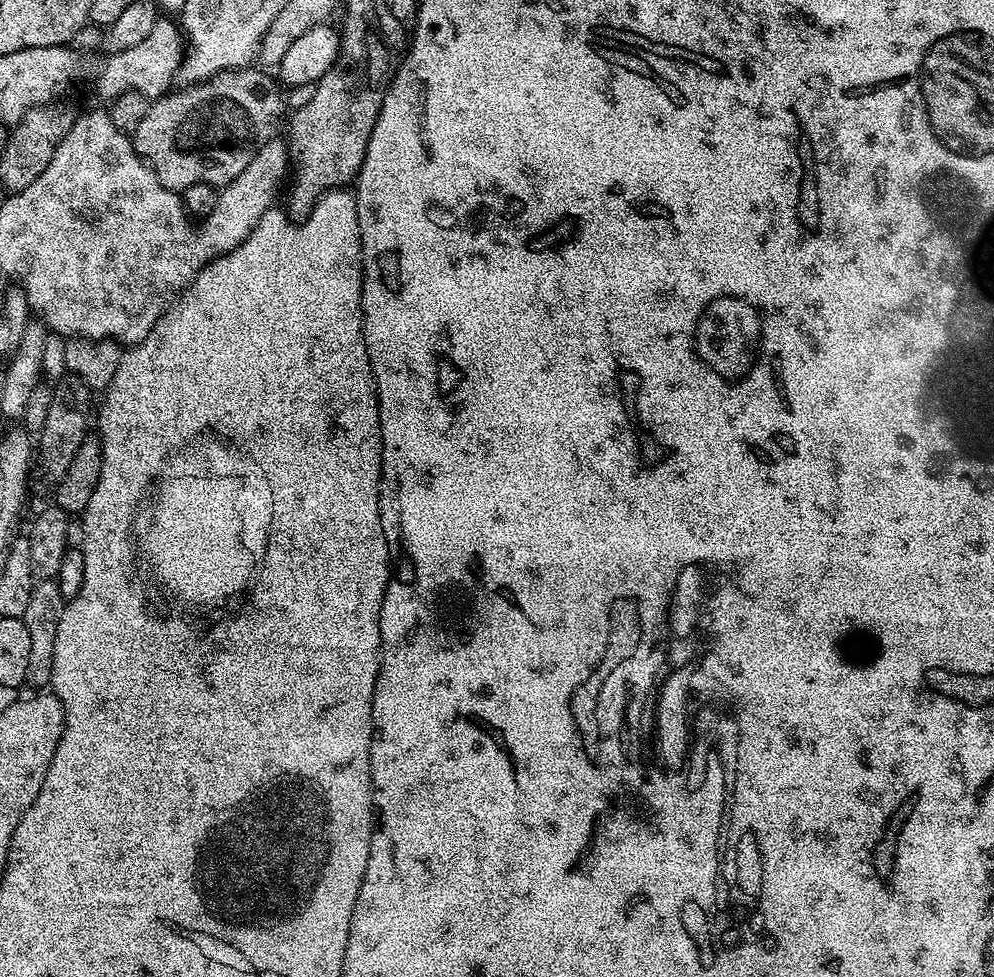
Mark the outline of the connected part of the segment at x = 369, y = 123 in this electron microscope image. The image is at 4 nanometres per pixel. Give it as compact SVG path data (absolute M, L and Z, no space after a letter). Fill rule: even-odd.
M329 72L311 89L312 97L292 116L286 143L290 161L292 197L286 211L292 218L307 218L312 206L326 192L351 185L360 175L368 149L368 133L376 125L377 108L365 110L350 102L336 104L338 78ZM352 128L356 132L352 132Z

